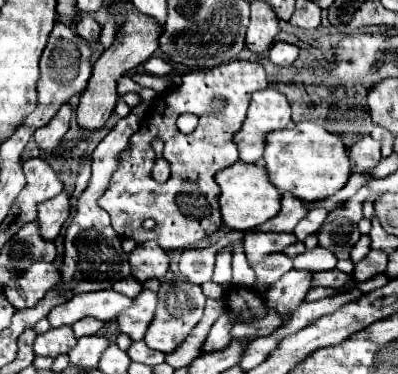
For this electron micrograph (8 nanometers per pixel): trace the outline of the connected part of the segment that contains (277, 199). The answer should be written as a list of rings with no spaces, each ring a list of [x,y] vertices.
[[[237,161],[231,167],[219,171],[217,181],[221,187],[219,203],[221,203],[223,223],[235,231],[251,231],[281,211],[281,193],[269,181],[267,169],[263,167],[263,163]]]

